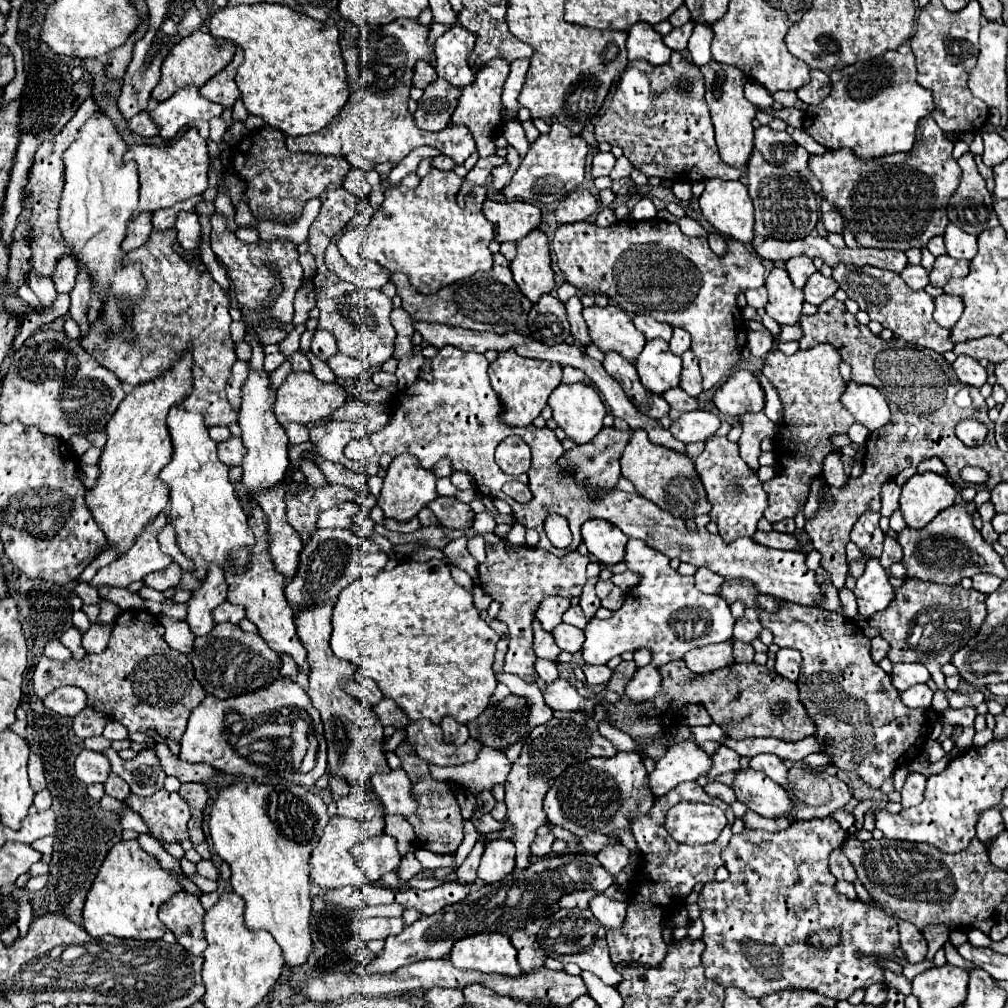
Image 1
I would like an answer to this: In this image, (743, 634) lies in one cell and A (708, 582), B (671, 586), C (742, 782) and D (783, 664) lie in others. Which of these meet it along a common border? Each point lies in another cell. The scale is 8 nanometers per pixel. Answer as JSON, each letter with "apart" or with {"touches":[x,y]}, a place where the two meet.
{"A":"apart","B":{"touches":[733,630]},"C":"apart","D":"apart"}

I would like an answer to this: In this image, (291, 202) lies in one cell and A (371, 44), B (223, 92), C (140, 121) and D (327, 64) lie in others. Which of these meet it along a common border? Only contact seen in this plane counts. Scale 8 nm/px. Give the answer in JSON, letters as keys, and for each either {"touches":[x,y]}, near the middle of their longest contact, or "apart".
{"A":{"touches":[309,153]},"B":"apart","C":"apart","D":{"touches":[276,128]}}

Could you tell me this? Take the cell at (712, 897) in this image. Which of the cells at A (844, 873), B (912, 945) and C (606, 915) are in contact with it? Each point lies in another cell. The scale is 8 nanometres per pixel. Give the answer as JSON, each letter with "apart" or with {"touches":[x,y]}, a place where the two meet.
{"A":{"touches":[829,866]},"B":{"touches":[899,932]},"C":"apart"}

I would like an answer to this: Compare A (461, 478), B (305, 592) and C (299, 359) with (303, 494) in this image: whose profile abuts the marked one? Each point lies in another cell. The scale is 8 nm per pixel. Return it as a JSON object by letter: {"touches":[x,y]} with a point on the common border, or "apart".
{"A":"apart","B":{"touches":[313,536]},"C":"apart"}

